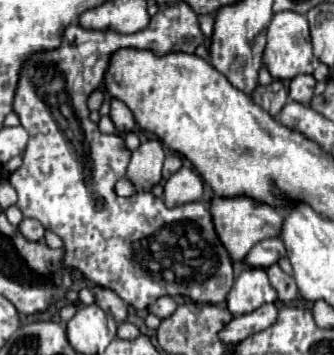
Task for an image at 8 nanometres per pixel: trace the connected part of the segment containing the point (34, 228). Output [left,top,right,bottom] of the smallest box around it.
[18,219,44,241]

